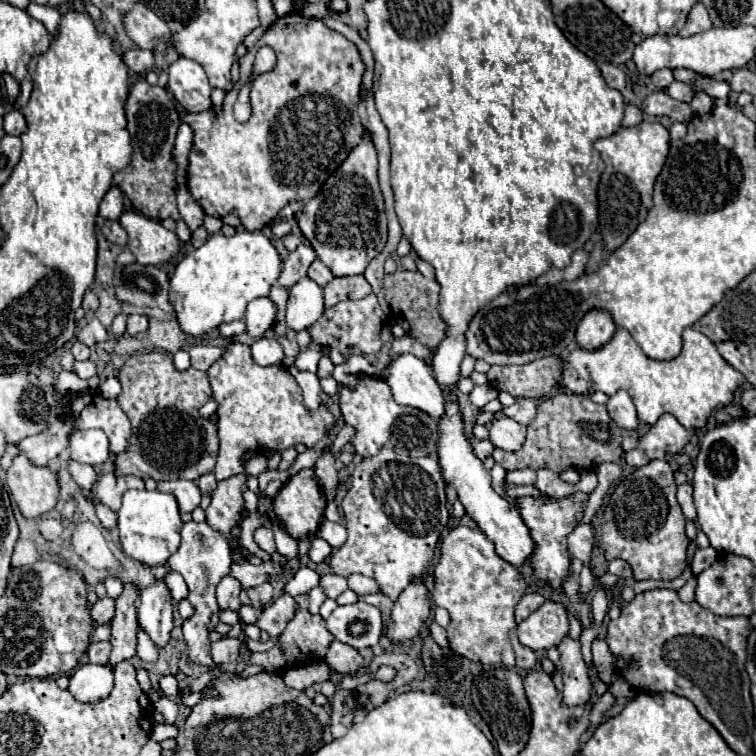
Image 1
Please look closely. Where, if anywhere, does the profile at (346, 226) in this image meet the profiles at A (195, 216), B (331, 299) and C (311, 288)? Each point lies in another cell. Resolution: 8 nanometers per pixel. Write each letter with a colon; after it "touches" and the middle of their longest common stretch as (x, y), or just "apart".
A: apart
B: touches (349, 275)
C: apart

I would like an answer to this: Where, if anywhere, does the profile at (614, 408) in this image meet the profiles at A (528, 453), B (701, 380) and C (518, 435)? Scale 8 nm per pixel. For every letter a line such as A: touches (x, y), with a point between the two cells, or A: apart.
A: touches (613, 419)
B: touches (632, 401)
C: apart

